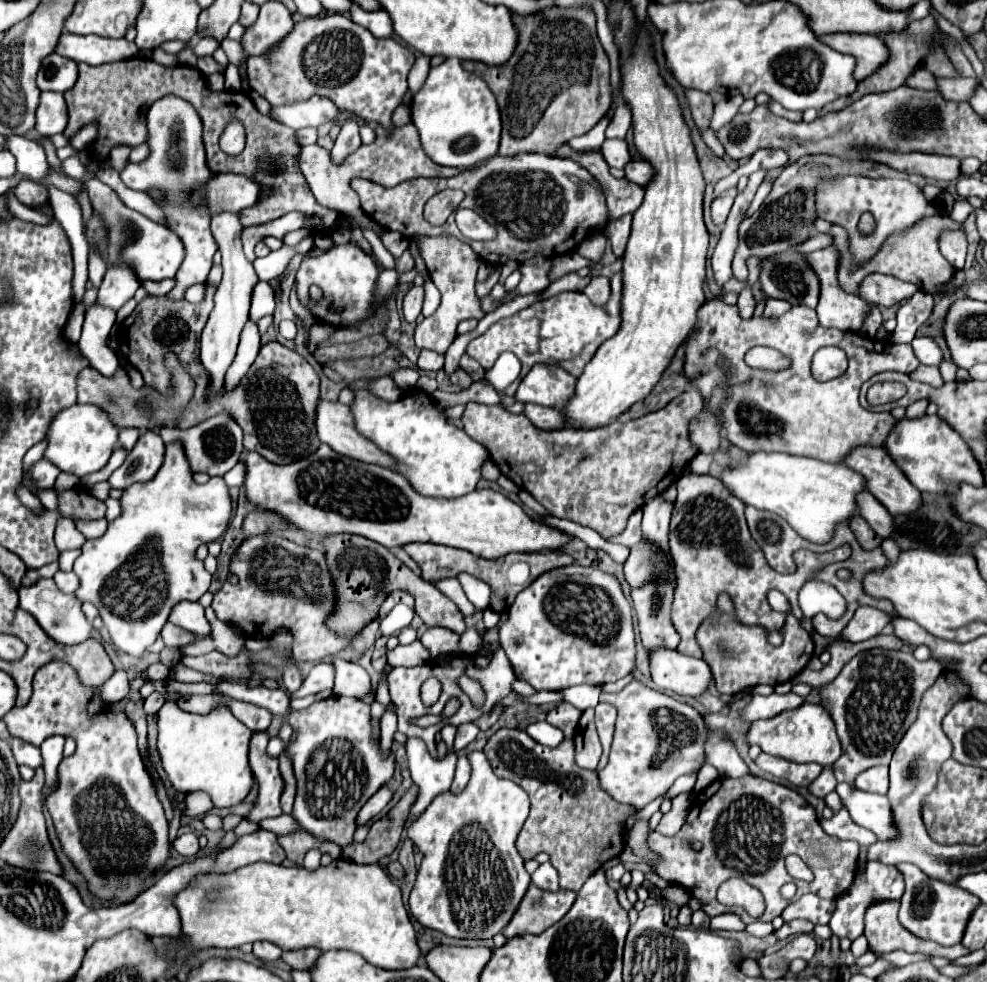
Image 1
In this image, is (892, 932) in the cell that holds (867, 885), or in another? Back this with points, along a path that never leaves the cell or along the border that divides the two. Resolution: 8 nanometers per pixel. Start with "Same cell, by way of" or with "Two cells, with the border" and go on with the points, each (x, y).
Two cells, with the border (863, 933), (863, 921), (866, 912), (868, 911), (868, 908), (871, 906), (871, 903), (892, 900), (900, 901)

